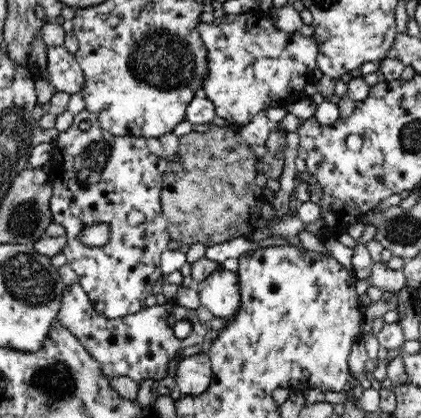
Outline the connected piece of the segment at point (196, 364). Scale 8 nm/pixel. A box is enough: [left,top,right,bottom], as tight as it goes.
[175,353,212,395]

